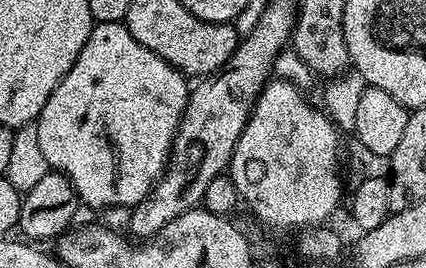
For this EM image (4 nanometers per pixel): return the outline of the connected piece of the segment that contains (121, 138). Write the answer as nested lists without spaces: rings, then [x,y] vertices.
[[[96,23],[92,27],[85,46],[81,46],[81,54],[77,54],[77,62],[73,62],[69,74],[65,74],[65,78],[61,78],[53,94],[49,94],[49,102],[45,102],[37,121],[37,139],[41,142],[41,151],[45,153],[48,169],[61,172],[71,179],[71,185],[74,186],[75,193],[84,205],[92,204],[95,208],[130,209],[151,195],[151,189],[162,176],[163,169],[167,167],[171,155],[171,144],[175,141],[175,131],[179,129],[179,119],[183,116],[188,95],[188,77],[173,67],[165,58],[153,54],[153,50],[141,46],[141,42],[137,42],[137,38],[133,38],[133,34],[129,34],[129,30],[122,23]]]

